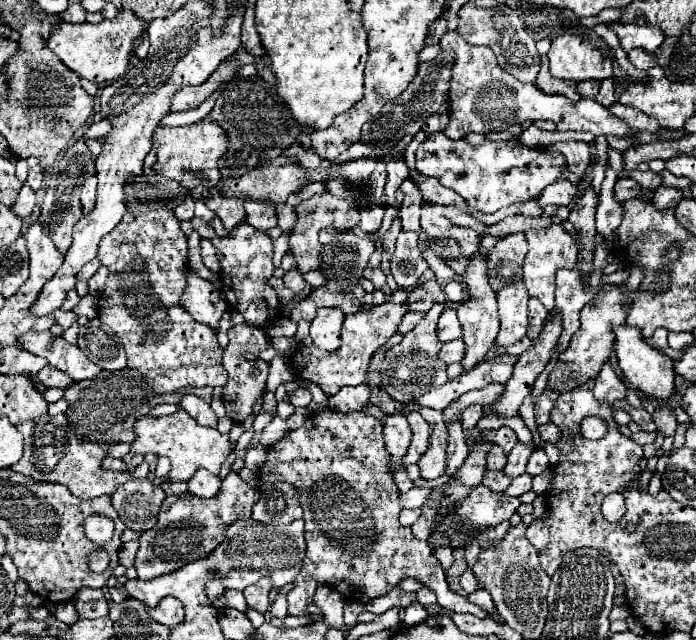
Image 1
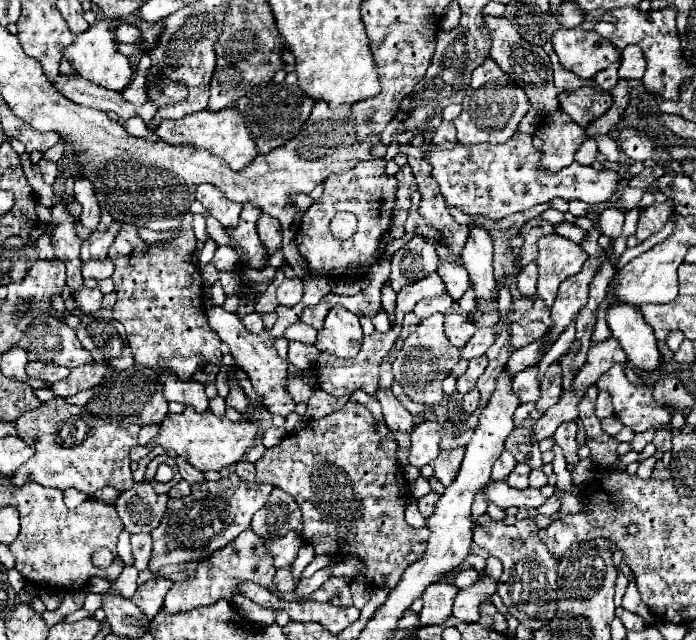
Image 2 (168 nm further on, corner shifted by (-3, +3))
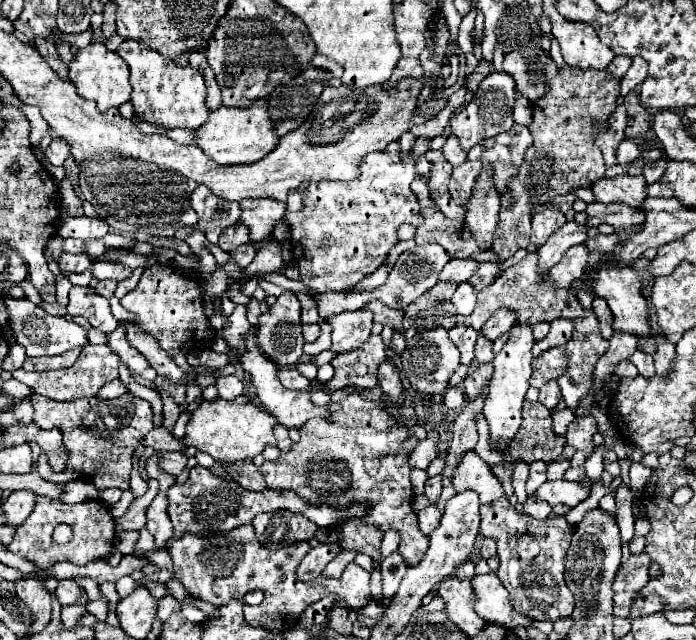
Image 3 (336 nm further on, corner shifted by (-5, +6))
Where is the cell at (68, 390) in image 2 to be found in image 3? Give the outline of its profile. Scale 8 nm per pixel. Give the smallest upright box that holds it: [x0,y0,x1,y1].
[12,345,120,401]

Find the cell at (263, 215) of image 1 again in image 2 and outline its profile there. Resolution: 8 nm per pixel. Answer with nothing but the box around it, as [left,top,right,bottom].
[258,212,282,254]

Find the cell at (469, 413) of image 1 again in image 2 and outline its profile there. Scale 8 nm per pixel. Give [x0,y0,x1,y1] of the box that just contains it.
[464,388,480,414]

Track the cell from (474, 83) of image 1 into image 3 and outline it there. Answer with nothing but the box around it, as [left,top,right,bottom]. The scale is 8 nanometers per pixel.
[450,73,514,151]

